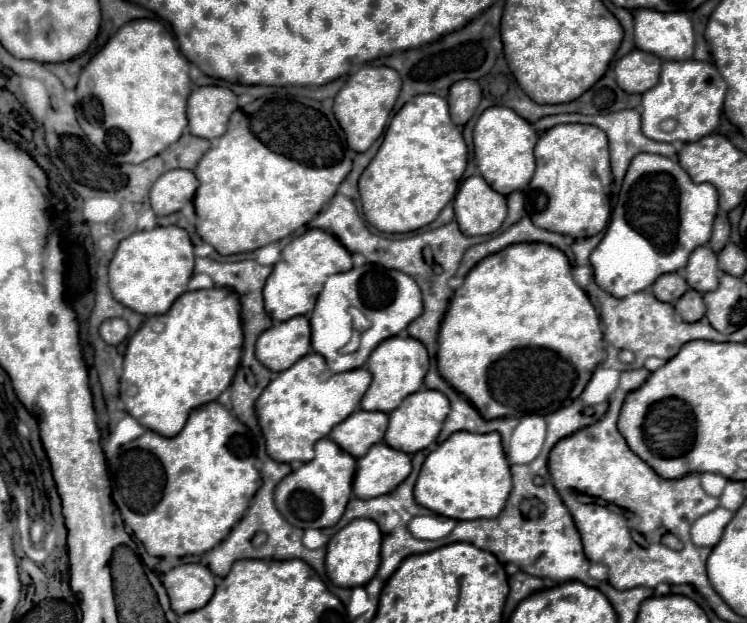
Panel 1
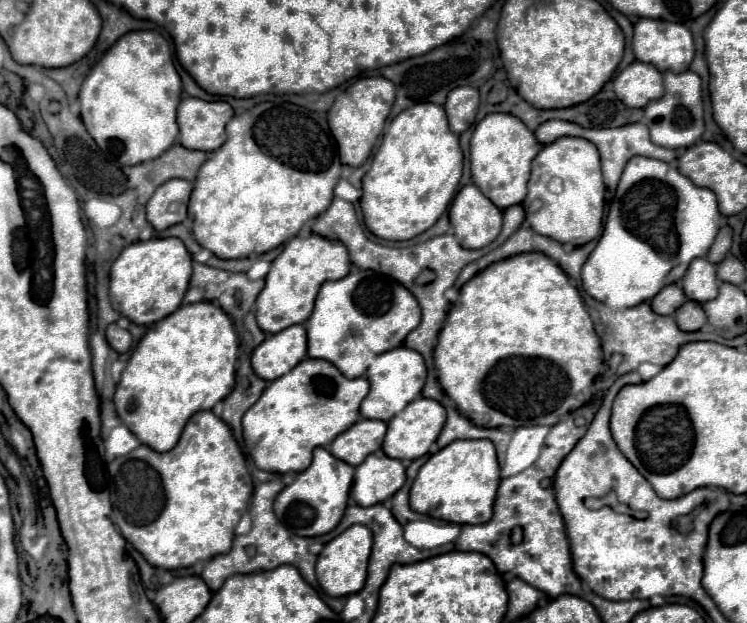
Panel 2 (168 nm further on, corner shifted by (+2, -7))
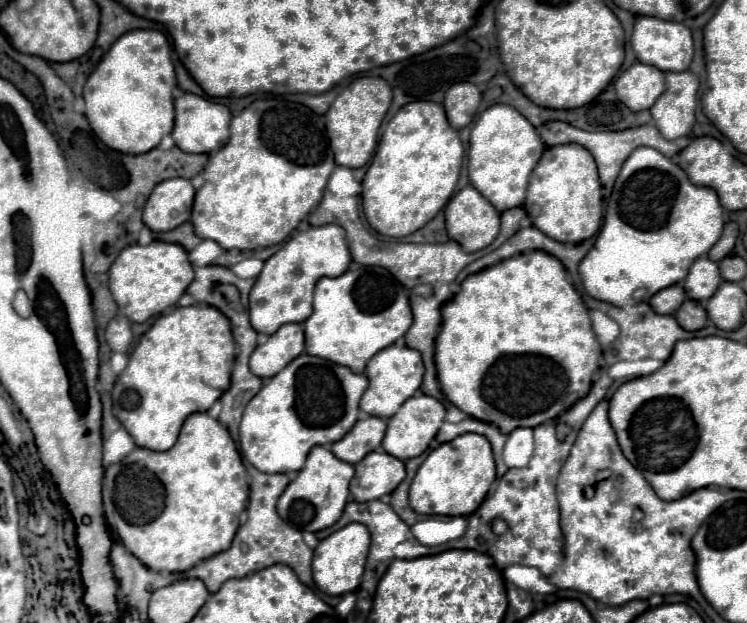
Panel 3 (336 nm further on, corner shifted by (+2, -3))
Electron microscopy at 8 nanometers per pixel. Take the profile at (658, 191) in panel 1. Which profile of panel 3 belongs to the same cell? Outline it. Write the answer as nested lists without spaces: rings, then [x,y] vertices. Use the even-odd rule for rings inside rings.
[[[634,149],[634,153],[624,161],[614,191],[608,199],[602,231],[598,233],[594,247],[588,251],[578,267],[586,293],[616,307],[626,307],[648,301],[654,293],[658,293],[658,289],[666,289],[684,281],[692,261],[700,255],[706,255],[714,241],[718,241],[718,237],[722,235],[722,213],[724,211],[714,189],[692,185],[686,173],[682,173],[676,163],[672,163],[656,149]]]

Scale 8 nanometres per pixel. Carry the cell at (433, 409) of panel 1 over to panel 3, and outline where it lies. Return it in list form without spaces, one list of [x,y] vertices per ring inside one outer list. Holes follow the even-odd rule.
[[[416,393],[402,405],[402,409],[398,409],[398,413],[394,417],[388,419],[388,429],[386,429],[386,435],[382,441],[384,451],[402,461],[422,455],[428,449],[434,435],[438,433],[440,425],[444,423],[444,415],[446,415],[446,409],[438,399],[424,395],[424,393]]]

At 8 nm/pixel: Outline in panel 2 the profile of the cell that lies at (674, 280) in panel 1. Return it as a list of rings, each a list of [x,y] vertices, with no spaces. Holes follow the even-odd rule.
[[[674,283],[674,285],[666,285],[666,287],[650,301],[650,305],[652,305],[654,313],[658,313],[658,315],[672,315],[684,301],[686,301],[686,295],[684,295],[682,287]]]

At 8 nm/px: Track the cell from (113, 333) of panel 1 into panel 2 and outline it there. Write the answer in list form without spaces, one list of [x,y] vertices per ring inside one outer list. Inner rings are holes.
[[[116,323],[108,325],[106,329],[106,339],[110,343],[110,347],[116,351],[116,353],[126,353],[132,345],[132,335],[126,331],[126,329],[120,329]]]

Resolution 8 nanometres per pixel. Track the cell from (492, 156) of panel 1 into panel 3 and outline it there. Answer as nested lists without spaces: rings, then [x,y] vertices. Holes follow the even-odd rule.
[[[492,105],[476,121],[470,133],[468,149],[468,173],[470,183],[502,213],[512,207],[520,207],[526,197],[528,177],[542,157],[546,145],[538,137],[536,129],[510,105]]]

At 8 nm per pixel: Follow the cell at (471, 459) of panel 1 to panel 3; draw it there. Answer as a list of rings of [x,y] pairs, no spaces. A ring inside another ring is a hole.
[[[464,433],[436,447],[420,465],[410,485],[410,507],[422,515],[472,515],[496,479],[490,441],[478,433]]]

